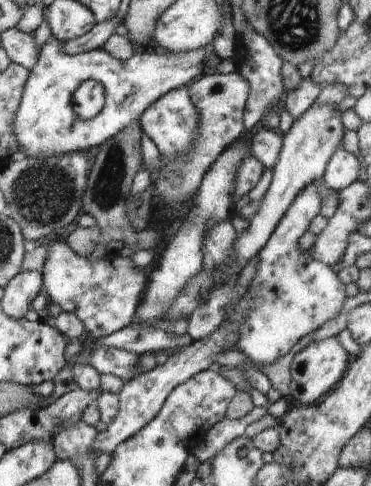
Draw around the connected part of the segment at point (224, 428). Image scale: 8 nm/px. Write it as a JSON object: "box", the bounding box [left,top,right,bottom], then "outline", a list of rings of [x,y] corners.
{"box":[194,406,268,463],"outline":[[[268,406],[255,407],[244,416],[244,418],[224,417],[222,421],[216,422],[204,437],[203,445],[194,449],[194,456],[200,463],[207,462],[214,457],[216,452],[222,450],[234,438],[245,434],[249,424],[265,416]]]}

